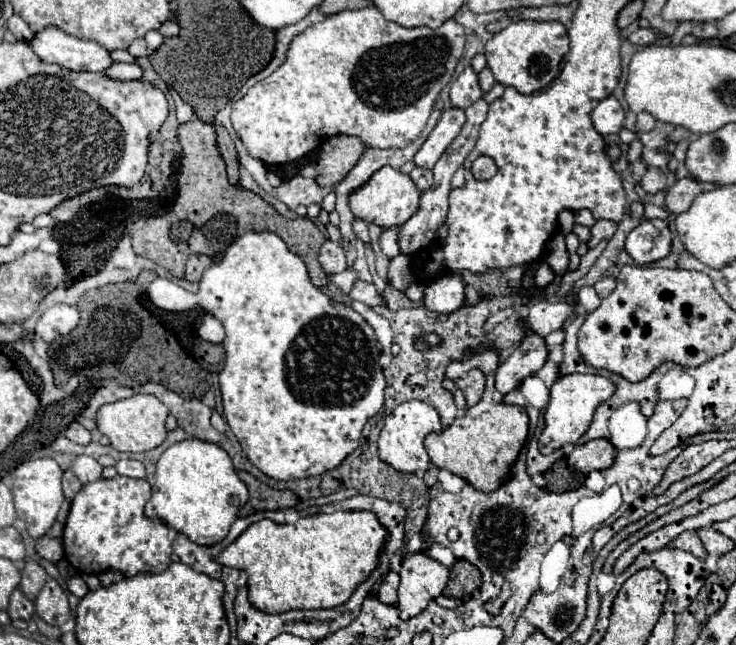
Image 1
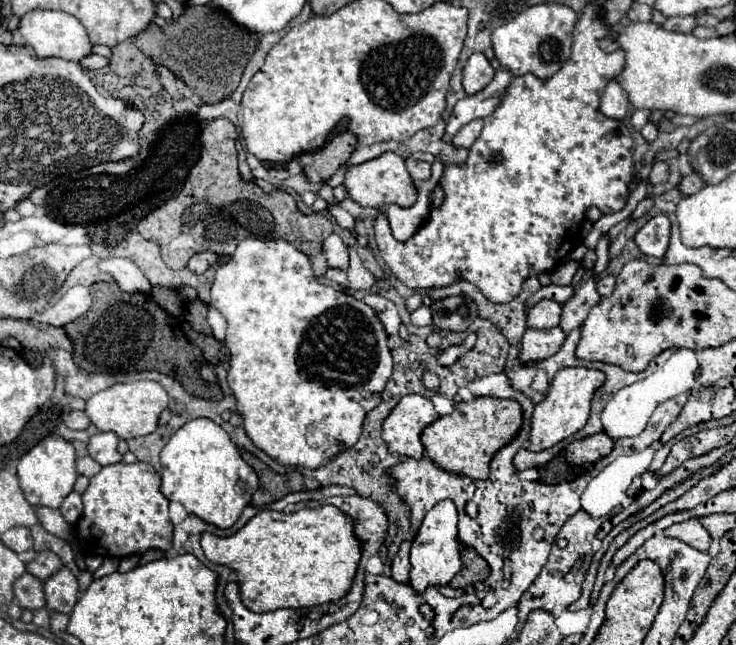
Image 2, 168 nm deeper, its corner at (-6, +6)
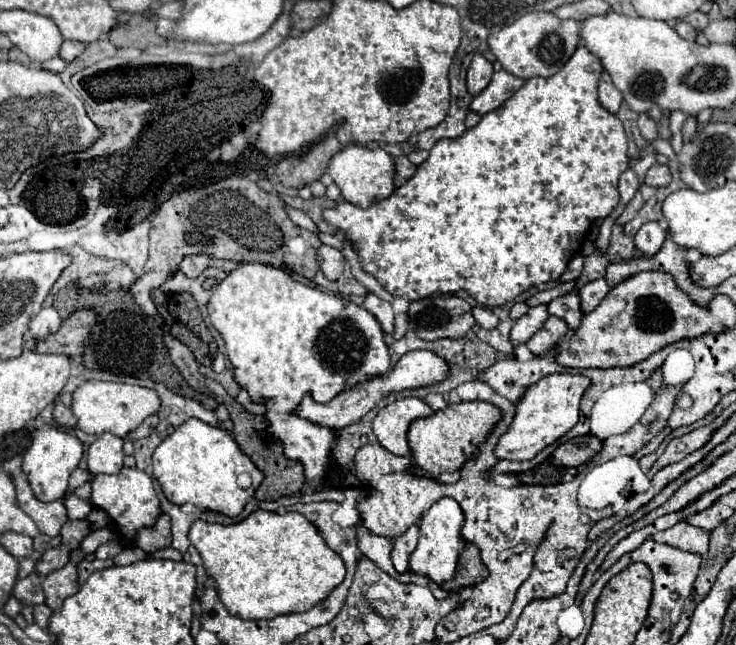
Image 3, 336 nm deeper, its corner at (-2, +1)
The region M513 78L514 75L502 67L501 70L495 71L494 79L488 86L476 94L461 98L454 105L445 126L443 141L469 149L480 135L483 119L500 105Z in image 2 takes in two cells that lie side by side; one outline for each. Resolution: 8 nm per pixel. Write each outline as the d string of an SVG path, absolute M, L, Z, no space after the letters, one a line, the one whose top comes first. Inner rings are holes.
M504 69L495 71L494 79L490 84L476 94L466 95L454 105L453 112L450 115L447 126L445 126L445 133L443 141L451 142L452 137L462 126L468 124L472 120L481 118L484 119L489 114L492 114L496 107L500 105L504 95L506 95L507 88L515 78L510 71Z
M478 118L468 122L462 126L455 136L452 137L451 143L456 147L463 147L469 149L474 144L476 138L480 135L483 128L483 119Z

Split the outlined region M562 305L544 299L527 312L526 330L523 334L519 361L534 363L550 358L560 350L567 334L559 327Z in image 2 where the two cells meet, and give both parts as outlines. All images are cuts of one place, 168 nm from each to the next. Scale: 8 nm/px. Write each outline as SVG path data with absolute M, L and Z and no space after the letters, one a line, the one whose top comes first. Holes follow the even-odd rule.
M544 299L527 312L527 328L547 329L559 326L562 305L555 300Z
M559 326L547 329L526 327L519 351L519 361L530 364L550 358L560 350L566 336Z

